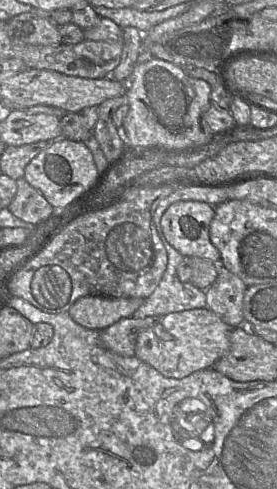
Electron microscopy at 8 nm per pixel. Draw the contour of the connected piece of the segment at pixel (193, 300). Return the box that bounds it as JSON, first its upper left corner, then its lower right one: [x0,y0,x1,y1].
[132,243,206,318]

